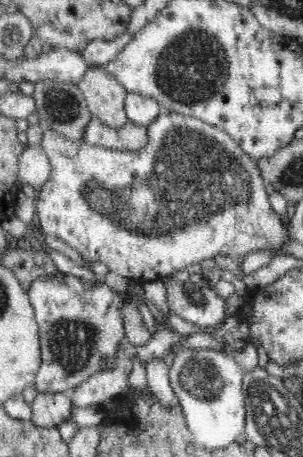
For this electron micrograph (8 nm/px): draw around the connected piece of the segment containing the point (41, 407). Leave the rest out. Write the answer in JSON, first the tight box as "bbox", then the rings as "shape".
{"bbox":[30,392,72,428],"shape":[[[39,392],[30,404],[33,424],[39,428],[56,428],[70,418],[72,399],[68,393]]]}

